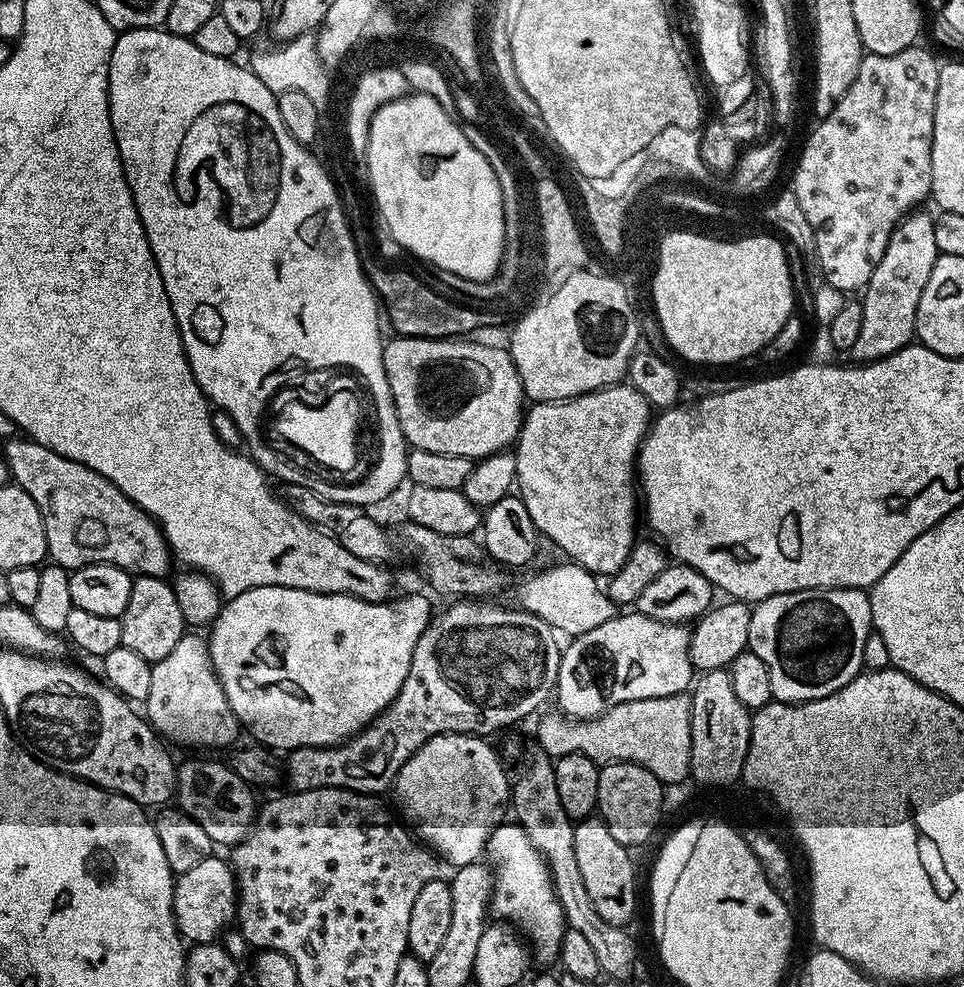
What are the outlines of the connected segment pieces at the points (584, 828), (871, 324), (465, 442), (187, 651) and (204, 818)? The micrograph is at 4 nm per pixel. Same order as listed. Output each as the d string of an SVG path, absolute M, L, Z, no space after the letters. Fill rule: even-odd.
M591 816L574 827L574 850L580 874L596 912L608 924L621 926L633 916L636 908L636 874L627 845L618 842L604 822Z
M916 210L901 220L900 225L890 234L890 242L886 246L886 254L882 254L882 262L874 266L874 274L870 274L870 282L862 290L862 331L850 350L853 361L868 364L871 360L881 360L893 356L898 350L913 343L916 334L916 315L918 302L922 298L922 290L926 282L930 282L930 270L934 270L937 258L934 246L934 216L930 211Z
M396 336L384 345L382 362L386 366L386 382L390 382L390 394L394 398L394 410L398 414L398 422L402 426L402 434L409 445L418 450L426 450L430 454L454 454L462 458L470 458L473 462L483 460L485 456L493 456L495 452L511 449L519 439L520 427L523 424L526 397L521 385L521 378L512 361L512 353L507 347L495 348L492 344L471 344L468 338L449 338L447 340L427 340L426 338L410 338Z
M203 635L180 637L178 646L166 658L152 664L146 719L165 741L197 744L200 748L224 748L236 740L242 725L222 690L222 682L212 665L208 641Z
M188 760L181 763L176 769L176 794L175 803L181 812L185 812L206 834L210 834L213 845L231 846L237 844L251 828L253 819L258 811L258 800L252 797L253 789L237 774L227 763L219 764L216 760Z

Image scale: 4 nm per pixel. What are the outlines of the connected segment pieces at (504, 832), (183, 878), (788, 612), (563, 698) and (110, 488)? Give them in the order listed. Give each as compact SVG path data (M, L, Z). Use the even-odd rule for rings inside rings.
M516 822L496 824L486 843L486 856L495 865L490 901L491 915L497 921L515 926L524 936L528 935L526 940L535 963L537 960L538 963L544 964L540 966L555 965L566 925L563 908L555 896L555 887L552 885L546 860L531 844L526 830ZM495 863L500 865L497 866Z
M208 856L198 866L179 873L172 886L172 910L176 928L189 945L213 943L236 920L236 876L227 859Z
M863 588L779 592L752 608L748 648L766 662L766 670L770 670L770 690L779 703L805 704L842 690L842 686L860 675L864 668L862 650L866 650L866 638L873 630L868 592Z
M628 610L602 626L594 626L581 636L573 636L563 645L554 689L559 711L574 720L594 720L603 712L619 709L627 700L657 700L687 693L694 684L692 666L692 628L687 623L671 624L646 618L641 612Z
M13 438L3 441L2 447L2 458L8 467L9 477L22 490L26 490L30 498L34 498L42 514L51 563L60 564L69 570L82 568L85 564L113 564L130 574L162 577L169 575L168 563L171 565L174 557L168 550L168 539L164 537L155 520L145 514L133 500L126 498L126 494L122 494L122 490L118 490L114 482L82 466L82 462L74 462L42 446L36 440Z

